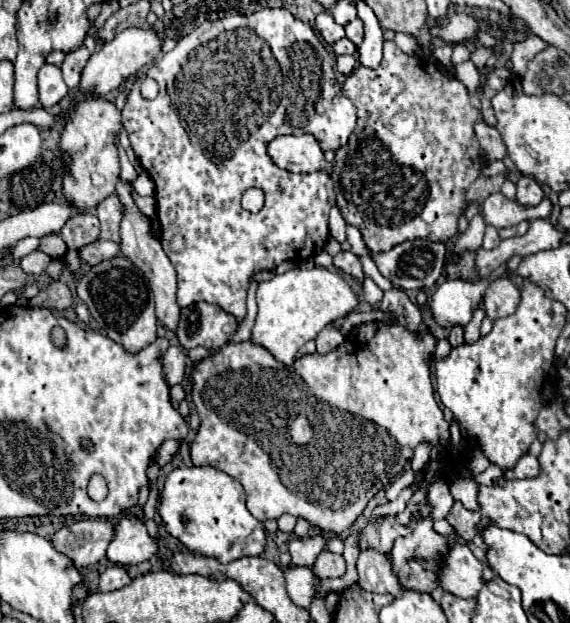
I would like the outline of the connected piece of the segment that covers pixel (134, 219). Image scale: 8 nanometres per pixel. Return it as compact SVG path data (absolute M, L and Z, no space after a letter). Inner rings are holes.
M118 179L116 183L116 195L120 199L120 207L122 207L122 223L120 223L120 251L124 257L128 257L150 281L152 285L152 293L156 299L156 317L158 321L168 327L168 329L176 329L178 317L180 317L180 307L176 305L176 271L168 259L168 255L164 253L160 241L156 237L152 237L150 231L150 219L138 209L138 205L134 203L132 197L132 183L126 179Z

